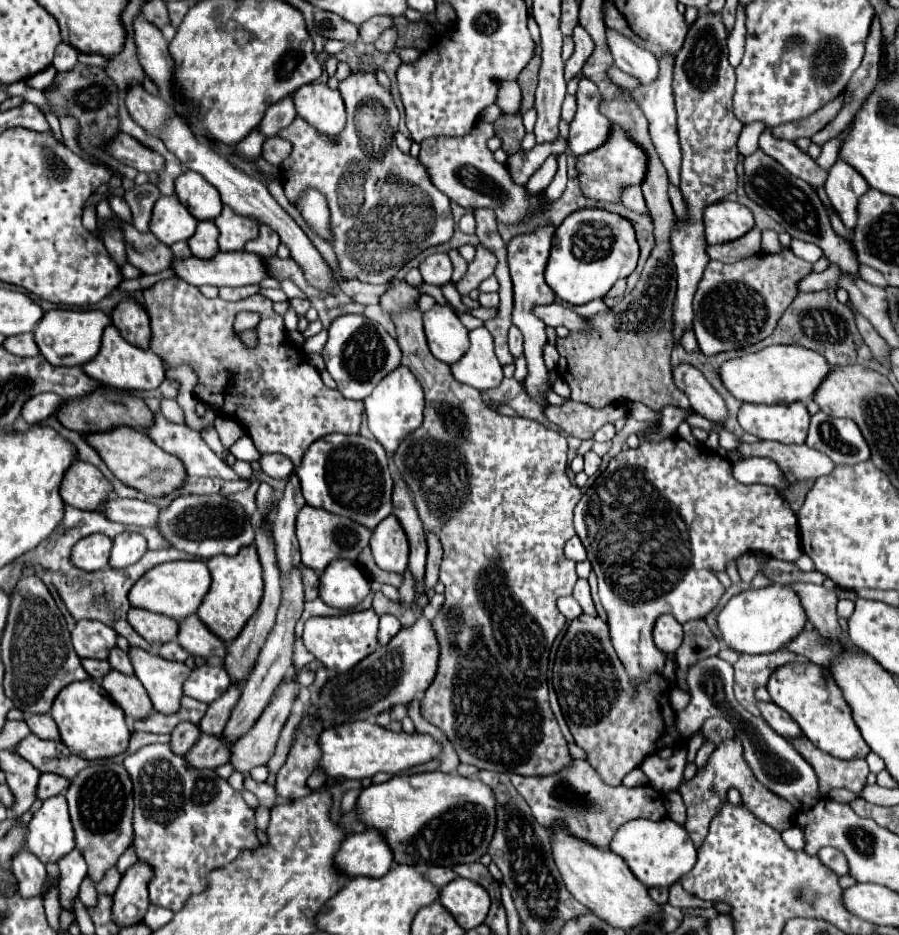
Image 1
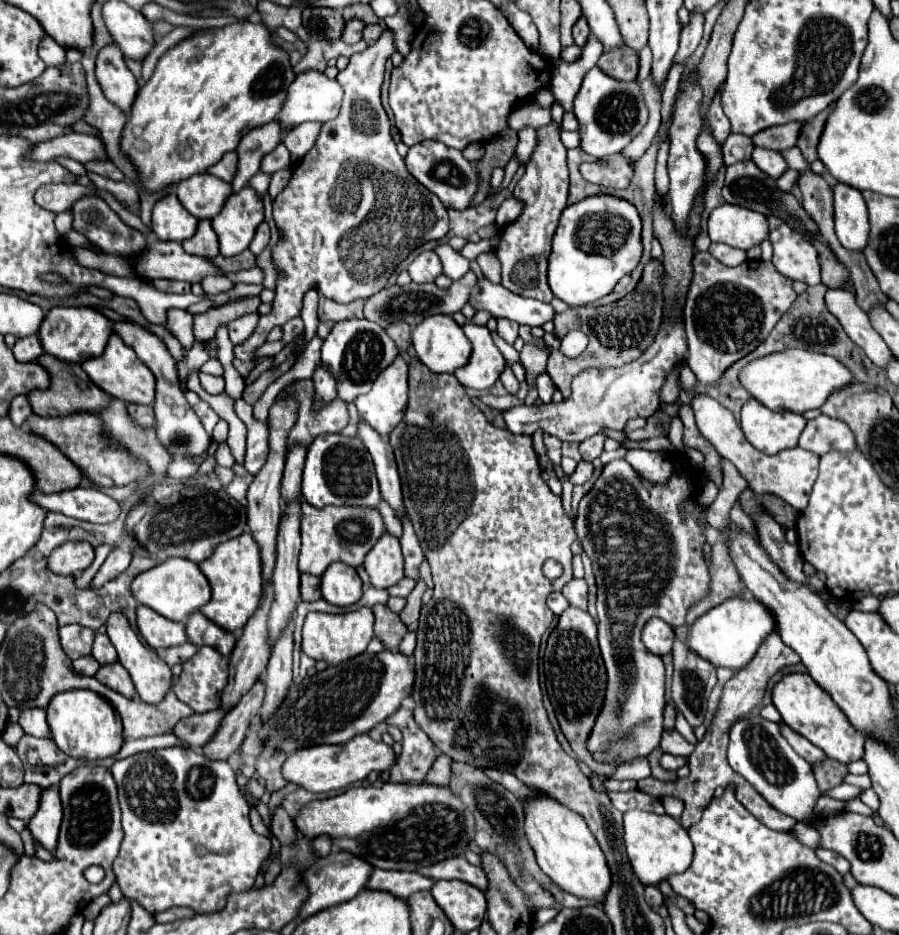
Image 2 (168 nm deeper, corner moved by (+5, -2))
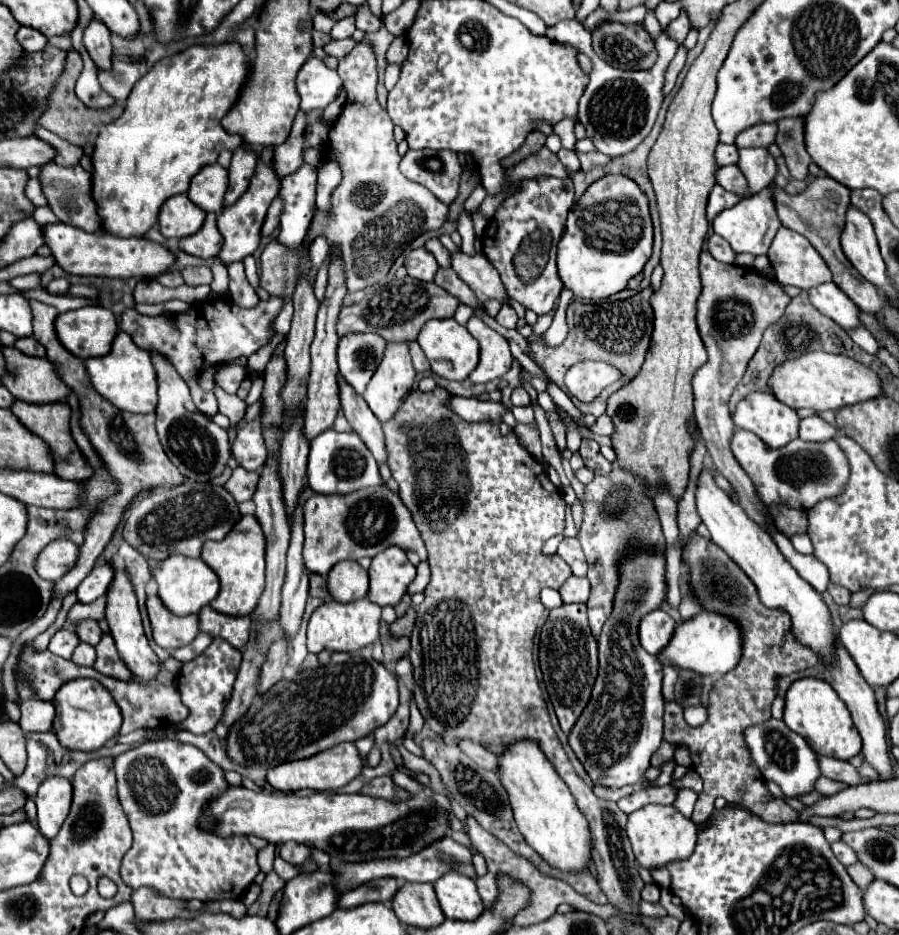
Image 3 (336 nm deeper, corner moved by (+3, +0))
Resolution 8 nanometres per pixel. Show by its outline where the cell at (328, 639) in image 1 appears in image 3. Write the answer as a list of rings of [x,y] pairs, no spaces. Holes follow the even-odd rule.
[[[368,599],[340,603],[326,601],[322,603],[308,621],[308,651],[320,653],[322,649],[330,651],[356,651],[366,645],[372,645],[380,637],[380,607]]]

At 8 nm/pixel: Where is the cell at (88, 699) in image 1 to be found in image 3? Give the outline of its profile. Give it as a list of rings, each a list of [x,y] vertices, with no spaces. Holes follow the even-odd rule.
[[[76,679],[64,683],[56,697],[52,699],[52,703],[56,707],[54,733],[60,739],[60,743],[68,749],[96,751],[102,745],[106,745],[106,741],[114,739],[122,725],[120,707],[116,705],[114,697],[100,681],[94,679]]]

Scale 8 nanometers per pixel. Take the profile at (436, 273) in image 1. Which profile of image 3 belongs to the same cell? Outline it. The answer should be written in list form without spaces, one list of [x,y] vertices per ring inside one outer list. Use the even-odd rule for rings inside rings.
[[[418,247],[406,255],[404,267],[406,267],[410,277],[414,277],[418,281],[432,281],[436,275],[438,263],[426,247]]]

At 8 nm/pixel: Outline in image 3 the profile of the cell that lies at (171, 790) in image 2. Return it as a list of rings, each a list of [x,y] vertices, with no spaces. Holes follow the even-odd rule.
[[[174,739],[146,741],[118,755],[114,765],[118,777],[118,799],[134,833],[134,843],[122,861],[120,873],[124,883],[128,883],[134,889],[146,885],[162,895],[184,901],[198,899],[208,903],[222,899],[242,899],[244,891],[252,885],[254,877],[260,873],[256,863],[258,851],[242,835],[224,839],[200,831],[196,823],[198,815],[204,811],[204,807],[208,807],[208,801],[212,801],[216,793],[224,793],[224,789],[228,789],[224,771],[216,763],[212,763],[198,747]]]

